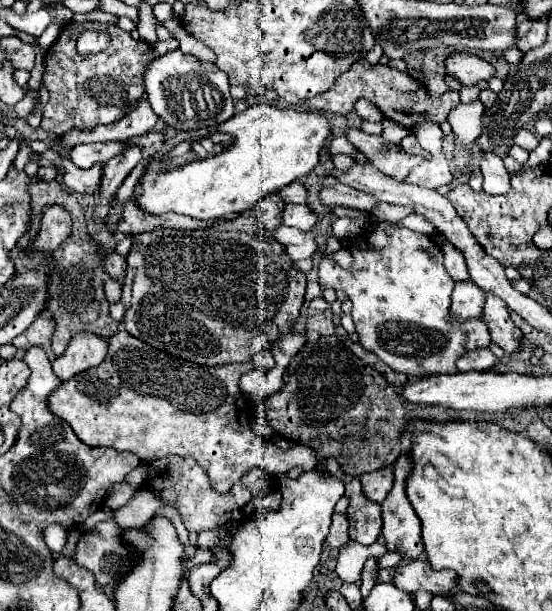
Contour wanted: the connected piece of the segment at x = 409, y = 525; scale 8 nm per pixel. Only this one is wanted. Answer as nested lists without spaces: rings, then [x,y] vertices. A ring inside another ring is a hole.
[[[402,453],[394,465],[394,487],[382,503],[382,537],[388,551],[398,551],[404,559],[418,559],[424,551],[420,539],[420,519],[416,519],[416,513],[404,495],[404,479],[410,465],[412,461],[406,453]]]

